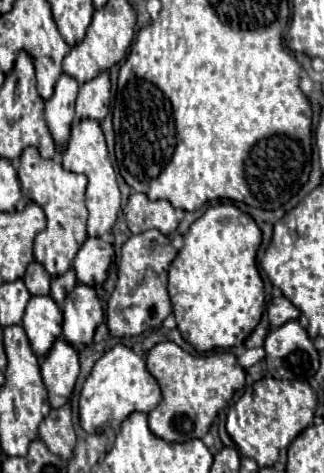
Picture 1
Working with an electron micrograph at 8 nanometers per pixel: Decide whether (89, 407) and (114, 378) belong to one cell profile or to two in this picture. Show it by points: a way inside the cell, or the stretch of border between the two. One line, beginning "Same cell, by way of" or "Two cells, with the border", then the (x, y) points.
Same cell, by way of (91, 407)

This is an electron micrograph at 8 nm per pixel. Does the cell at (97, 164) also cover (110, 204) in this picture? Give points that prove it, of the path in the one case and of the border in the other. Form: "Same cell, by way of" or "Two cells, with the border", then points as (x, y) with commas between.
Same cell, by way of (112, 201)

